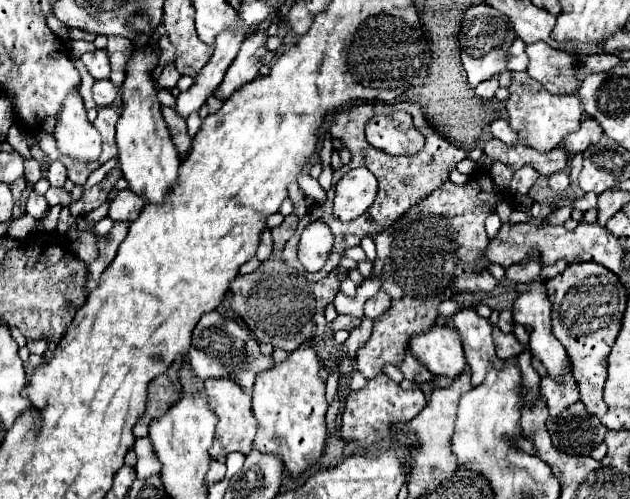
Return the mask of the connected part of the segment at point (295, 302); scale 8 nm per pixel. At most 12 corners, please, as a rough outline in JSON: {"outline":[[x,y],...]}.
{"outline":[[298,217],[270,229],[272,257],[230,283],[260,343],[284,351],[330,333],[346,271],[312,283],[282,263]]}

